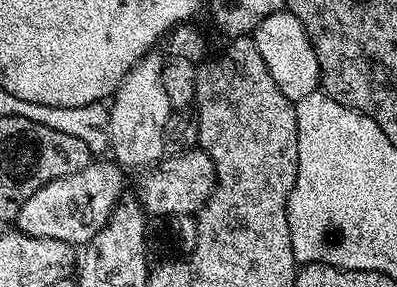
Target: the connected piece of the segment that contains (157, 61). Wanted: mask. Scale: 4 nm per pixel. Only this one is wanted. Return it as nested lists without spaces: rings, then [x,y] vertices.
[[[149,52],[126,72],[108,106],[108,141],[110,154],[121,167],[151,168],[165,157],[164,129],[174,112],[162,84],[165,59]]]

